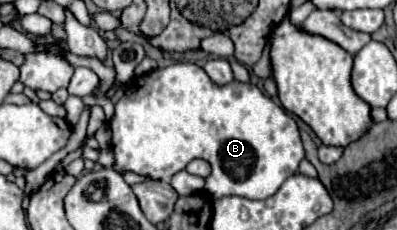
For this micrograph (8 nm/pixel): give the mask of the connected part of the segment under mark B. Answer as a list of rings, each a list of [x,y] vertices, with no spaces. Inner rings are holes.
[[[174,63],[140,77],[132,77],[126,83],[124,97],[116,103],[110,127],[114,133],[114,169],[118,173],[134,171],[158,181],[170,181],[170,177],[182,171],[192,159],[206,159],[212,165],[212,173],[206,179],[202,193],[212,199],[226,195],[266,199],[274,195],[290,175],[298,173],[298,163],[304,159],[298,125],[280,105],[276,105],[252,83],[232,81],[228,85],[216,85],[206,71],[194,63]]]

